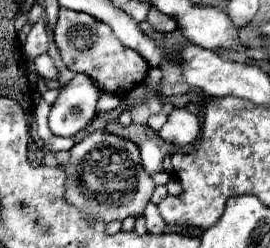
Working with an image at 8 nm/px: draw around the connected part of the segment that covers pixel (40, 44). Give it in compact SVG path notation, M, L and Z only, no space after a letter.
M42 20L36 26L32 26L28 38L22 44L22 52L30 62L34 62L36 56L48 52L48 32L46 32L46 24Z

